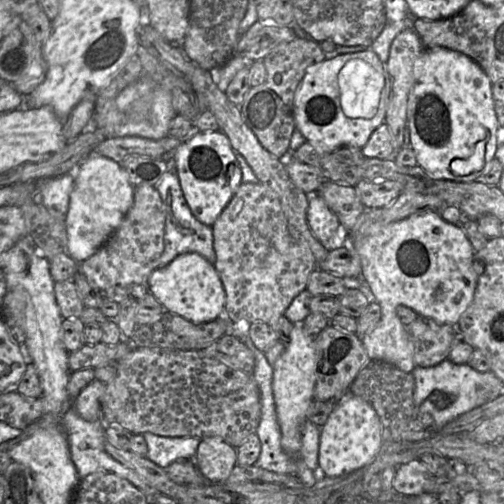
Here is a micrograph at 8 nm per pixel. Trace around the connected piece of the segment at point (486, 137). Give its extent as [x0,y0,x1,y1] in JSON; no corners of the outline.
[407,47,499,182]

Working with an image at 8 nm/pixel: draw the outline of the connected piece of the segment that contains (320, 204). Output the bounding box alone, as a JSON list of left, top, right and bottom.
[307,193,341,242]

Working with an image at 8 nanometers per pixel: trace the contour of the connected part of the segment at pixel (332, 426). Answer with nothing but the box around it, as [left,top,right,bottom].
[318,393,382,477]

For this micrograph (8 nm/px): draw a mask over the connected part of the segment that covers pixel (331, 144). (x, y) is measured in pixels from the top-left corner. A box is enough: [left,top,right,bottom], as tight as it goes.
[295,48,391,150]

